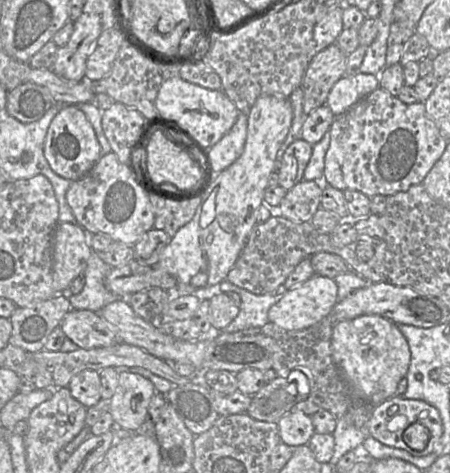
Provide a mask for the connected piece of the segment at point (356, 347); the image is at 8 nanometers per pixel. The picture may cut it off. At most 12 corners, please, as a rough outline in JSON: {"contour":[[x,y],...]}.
{"contour":[[375,314],[336,322],[331,353],[358,401],[396,395],[411,360]]}

